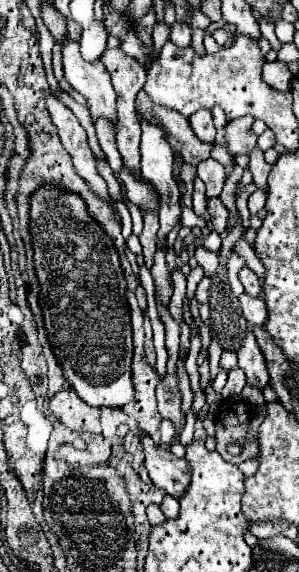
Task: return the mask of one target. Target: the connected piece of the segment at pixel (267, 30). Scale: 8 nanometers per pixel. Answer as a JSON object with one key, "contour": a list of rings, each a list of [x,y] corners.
{"contour":[[[261,18],[261,22],[259,22],[259,28],[261,28],[261,34],[263,34],[263,36],[265,36],[267,40],[269,40],[269,44],[271,44],[271,48],[275,48],[275,50],[279,50],[279,46],[281,46],[281,42],[277,40],[277,36],[275,36],[275,32],[273,32],[273,24]]]}

